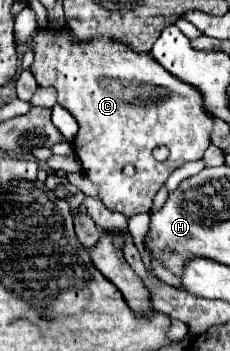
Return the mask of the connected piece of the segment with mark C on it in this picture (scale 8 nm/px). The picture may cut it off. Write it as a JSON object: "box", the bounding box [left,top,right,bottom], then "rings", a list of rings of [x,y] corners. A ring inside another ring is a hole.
{"box":[30,21,212,217],"rings":[[[50,21],[46,27],[38,27],[38,37],[32,37],[30,49],[34,51],[30,71],[36,77],[36,83],[40,87],[54,87],[58,91],[58,105],[70,111],[80,125],[74,151],[82,163],[84,175],[98,185],[98,195],[108,209],[122,215],[126,213],[126,217],[148,213],[156,191],[170,177],[170,173],[186,161],[202,159],[210,145],[212,115],[204,109],[202,95],[156,65],[156,59],[150,53],[136,53],[124,47],[124,43],[118,43],[112,35],[76,39],[72,33],[56,31]],[[158,145],[166,145],[170,149],[170,157],[164,163],[152,157],[152,149]],[[124,165],[134,165],[136,171],[132,177],[122,173]]]}

